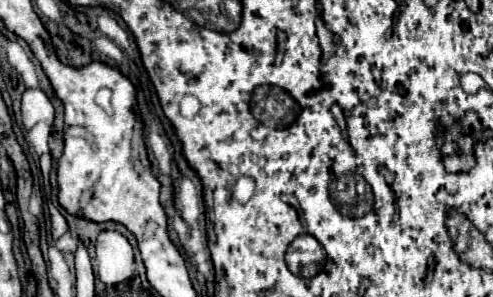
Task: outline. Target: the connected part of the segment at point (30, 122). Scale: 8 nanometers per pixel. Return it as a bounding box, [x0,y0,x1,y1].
[21,90,55,130]

